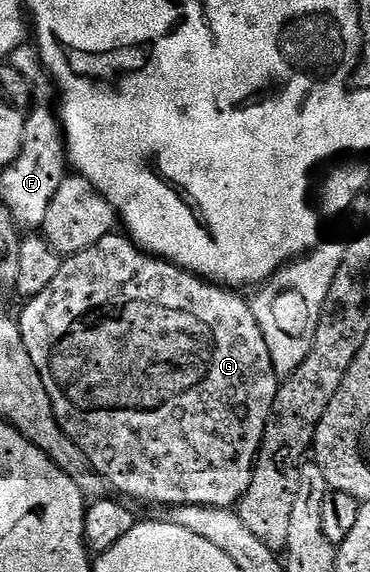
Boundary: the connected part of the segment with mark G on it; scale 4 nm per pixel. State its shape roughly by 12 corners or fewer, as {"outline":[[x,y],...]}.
{"outline":[[122,233],[18,328],[135,504],[237,508],[280,376],[249,302]]}

